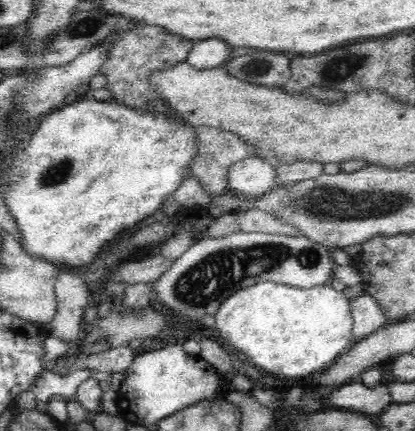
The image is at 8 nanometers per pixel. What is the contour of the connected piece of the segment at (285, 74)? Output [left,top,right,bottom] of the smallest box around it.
[224,52,290,88]

